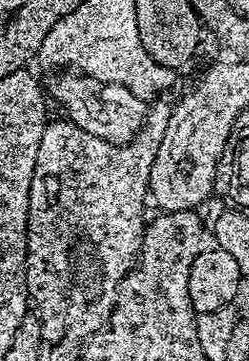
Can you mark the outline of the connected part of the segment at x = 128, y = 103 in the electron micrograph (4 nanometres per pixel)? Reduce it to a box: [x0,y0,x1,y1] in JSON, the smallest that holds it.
[50,79,145,145]

